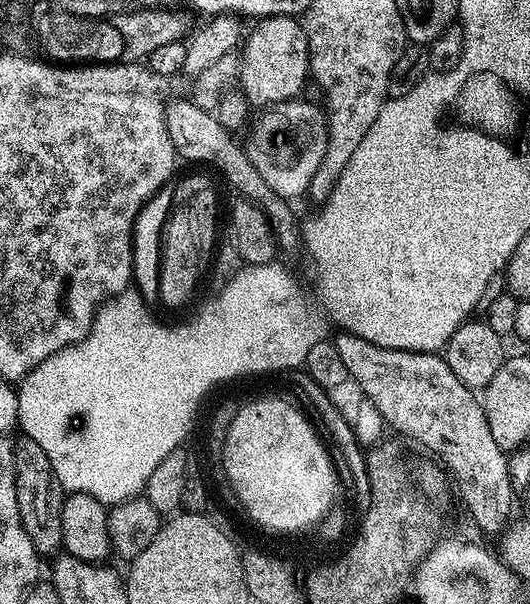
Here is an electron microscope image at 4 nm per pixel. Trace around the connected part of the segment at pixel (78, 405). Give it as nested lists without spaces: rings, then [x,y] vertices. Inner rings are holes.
[[[280,263],[243,266],[195,319],[175,327],[157,323],[137,289],[121,291],[98,308],[90,332],[80,342],[60,349],[21,379],[16,387],[18,426],[25,438],[44,449],[63,492],[88,493],[107,505],[141,496],[155,463],[186,435],[190,411],[214,379],[226,379],[238,375],[238,371],[250,371],[254,377],[261,376],[262,371],[286,373],[286,363],[296,363],[300,368],[305,364],[308,349],[323,335],[301,285]]]

